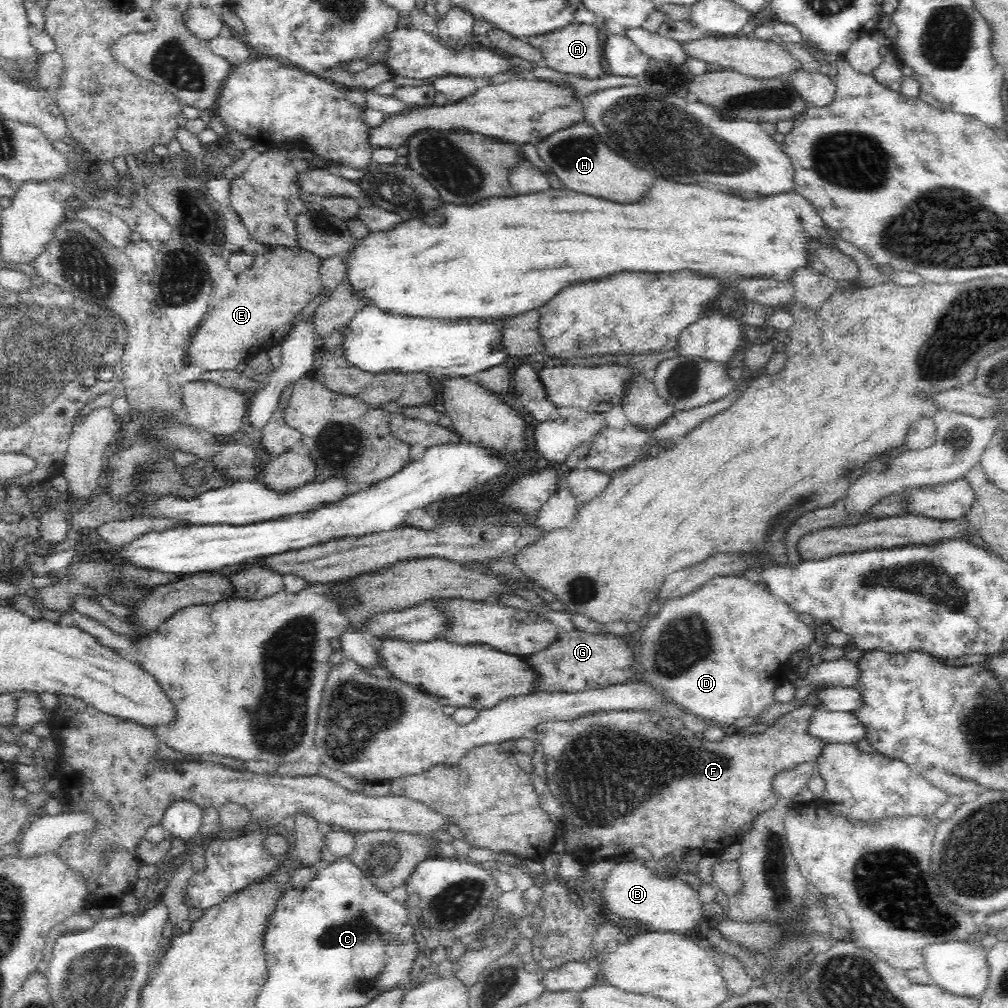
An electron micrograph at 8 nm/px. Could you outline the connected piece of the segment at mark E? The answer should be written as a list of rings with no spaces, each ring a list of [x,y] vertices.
[[[270,246],[268,253],[254,255],[254,262],[246,272],[237,274],[238,290],[228,298],[213,304],[211,312],[197,327],[188,347],[189,364],[202,366],[205,370],[232,370],[258,352],[267,352],[278,346],[290,332],[292,320],[304,310],[304,306],[321,292],[320,280],[322,258],[301,249],[287,250],[284,246]]]

